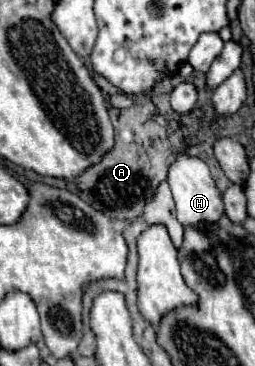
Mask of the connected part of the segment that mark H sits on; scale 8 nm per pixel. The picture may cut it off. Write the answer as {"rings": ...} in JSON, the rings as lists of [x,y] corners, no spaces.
{"rings":[[[178,155],[176,163],[170,167],[168,183],[172,189],[172,197],[176,201],[178,221],[184,227],[210,227],[216,221],[220,221],[220,217],[224,215],[222,193],[218,191],[212,175],[208,171],[208,165],[204,161],[192,159],[188,155]]]}

